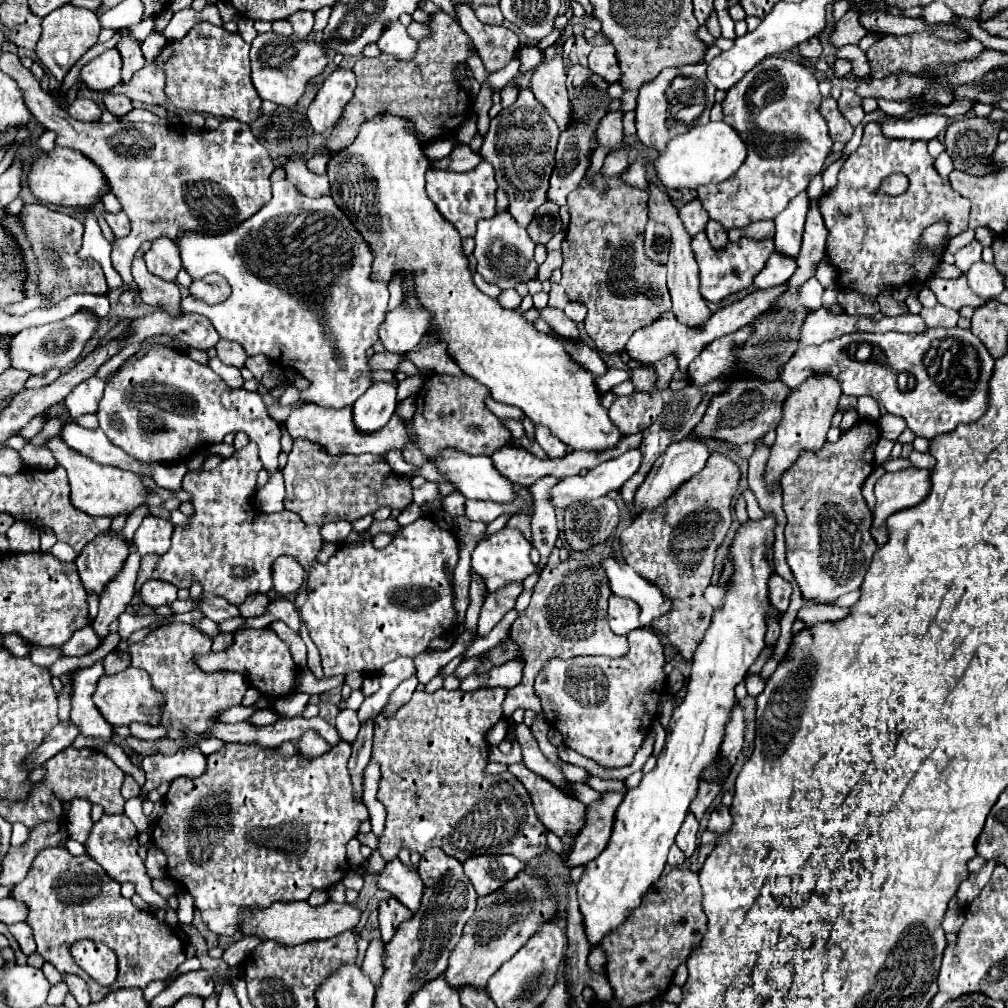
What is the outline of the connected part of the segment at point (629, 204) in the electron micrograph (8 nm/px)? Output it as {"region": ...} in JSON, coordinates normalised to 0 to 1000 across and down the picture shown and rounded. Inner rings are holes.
{"region":[[[593,173],[583,179],[577,177],[575,185],[563,194],[565,204],[565,224],[562,228],[562,236],[558,242],[558,284],[565,298],[577,300],[583,306],[583,313],[579,317],[583,333],[589,337],[593,349],[615,351],[623,339],[623,335],[653,317],[659,310],[667,308],[667,298],[661,284],[661,264],[651,260],[641,260],[639,250],[639,224],[643,220],[643,192],[639,188],[631,188],[623,185],[613,175],[599,177]]]}

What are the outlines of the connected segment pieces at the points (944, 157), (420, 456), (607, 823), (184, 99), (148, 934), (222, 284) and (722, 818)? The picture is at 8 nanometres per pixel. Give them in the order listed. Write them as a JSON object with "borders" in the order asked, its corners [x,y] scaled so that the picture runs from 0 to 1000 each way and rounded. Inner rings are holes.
{"borders":[[[[935,151],[931,157],[929,157],[929,169],[931,169],[931,173],[935,175],[935,177],[940,177],[940,173],[946,169],[946,163],[944,163],[944,159],[942,159],[942,155],[938,153],[938,151]]],[[[407,437],[401,446],[399,446],[399,452],[405,460],[411,460],[411,462],[419,462],[421,458],[425,458],[425,452],[421,448],[417,448],[417,444]]],[[[599,786],[599,792],[583,802],[581,821],[569,833],[569,839],[562,851],[563,861],[583,857],[601,841],[609,817],[609,808],[617,792],[619,792],[617,786]]],[[[198,22],[185,38],[165,44],[153,63],[165,71],[165,93],[177,109],[192,109],[250,123],[260,115],[260,99],[248,79],[246,52],[248,44],[236,32],[228,34],[220,26]]],[[[50,839],[50,841],[44,841],[42,845],[38,845],[38,849],[34,851],[34,855],[28,863],[28,869],[22,875],[18,875],[16,879],[12,879],[12,891],[20,893],[28,899],[26,917],[32,921],[34,933],[38,937],[38,946],[48,956],[52,956],[58,964],[79,968],[89,980],[91,994],[99,994],[105,986],[119,982],[119,980],[145,980],[151,972],[163,972],[185,952],[179,929],[175,929],[175,925],[165,915],[159,915],[147,903],[137,903],[129,893],[125,893],[119,887],[119,877],[109,873],[109,869],[105,869],[105,865],[101,865],[101,861],[97,861],[97,857],[89,849],[85,849],[85,847],[71,849],[63,839]],[[77,931],[99,931],[99,935],[103,935],[105,938],[109,938],[115,944],[117,970],[111,978],[105,980],[105,978],[95,976],[93,972],[89,972],[89,968],[85,968],[85,964],[81,964],[81,960],[77,960],[77,956],[73,956],[73,952],[69,952],[69,938]]],[[[206,272],[200,278],[192,278],[188,292],[204,302],[218,302],[228,296],[228,282],[218,272]]],[[[712,800],[706,808],[704,808],[704,815],[702,815],[702,823],[710,825],[710,827],[718,827],[722,825],[726,819],[726,810],[724,804],[720,800]]]]}

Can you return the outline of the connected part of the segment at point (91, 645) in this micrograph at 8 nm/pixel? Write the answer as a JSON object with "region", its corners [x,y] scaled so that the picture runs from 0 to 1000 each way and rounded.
{"region":[[[89,621],[77,625],[69,637],[65,637],[65,641],[62,641],[62,649],[60,651],[83,651],[87,647],[91,647],[93,643],[97,643],[97,631],[93,629],[93,625]]]}

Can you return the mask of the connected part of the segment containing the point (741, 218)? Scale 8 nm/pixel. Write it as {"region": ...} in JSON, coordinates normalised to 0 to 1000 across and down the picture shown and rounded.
{"region":[[[760,58],[730,81],[718,101],[718,121],[724,123],[742,147],[738,163],[716,183],[692,187],[700,210],[720,228],[740,226],[746,220],[768,218],[782,200],[802,187],[802,181],[815,171],[825,147],[819,119],[812,111],[815,95],[808,73],[790,62]]]}

